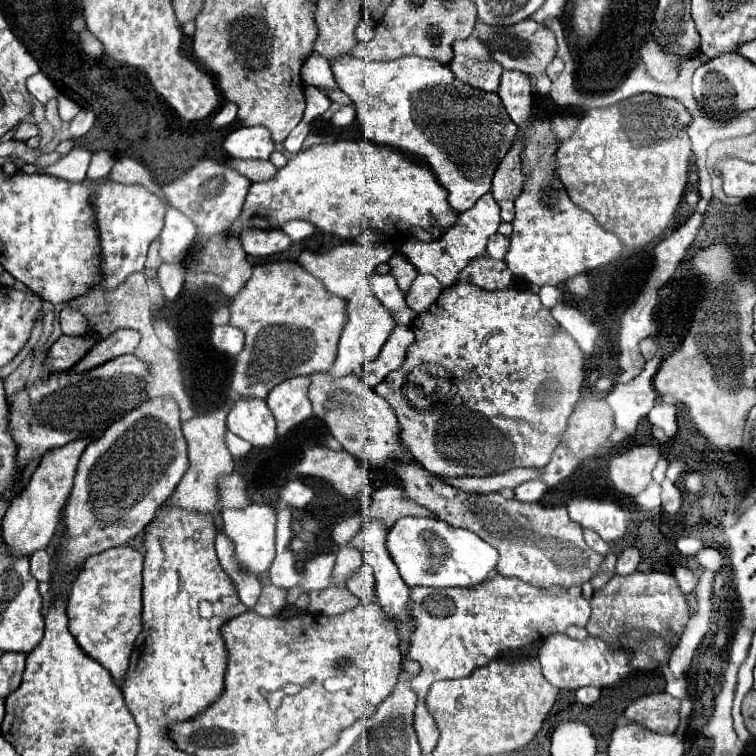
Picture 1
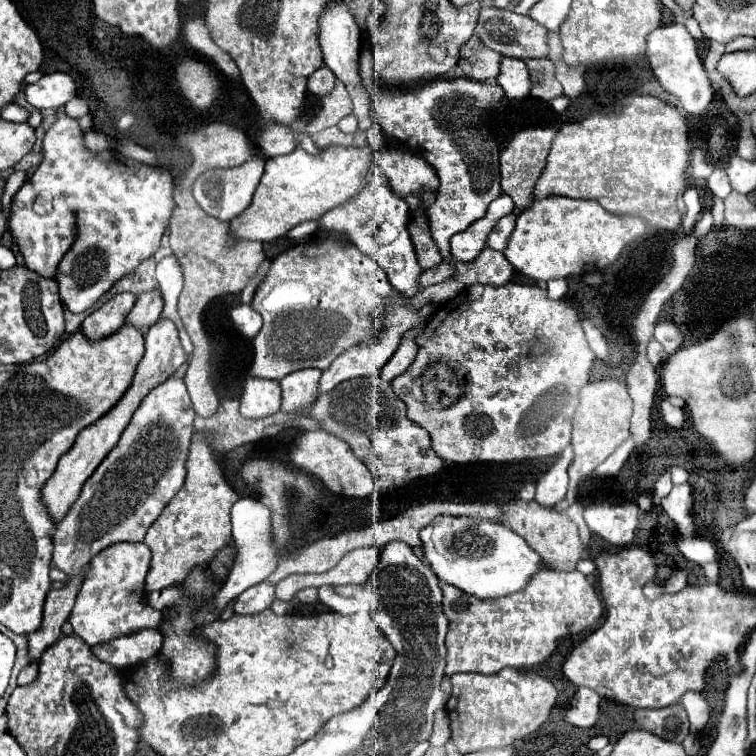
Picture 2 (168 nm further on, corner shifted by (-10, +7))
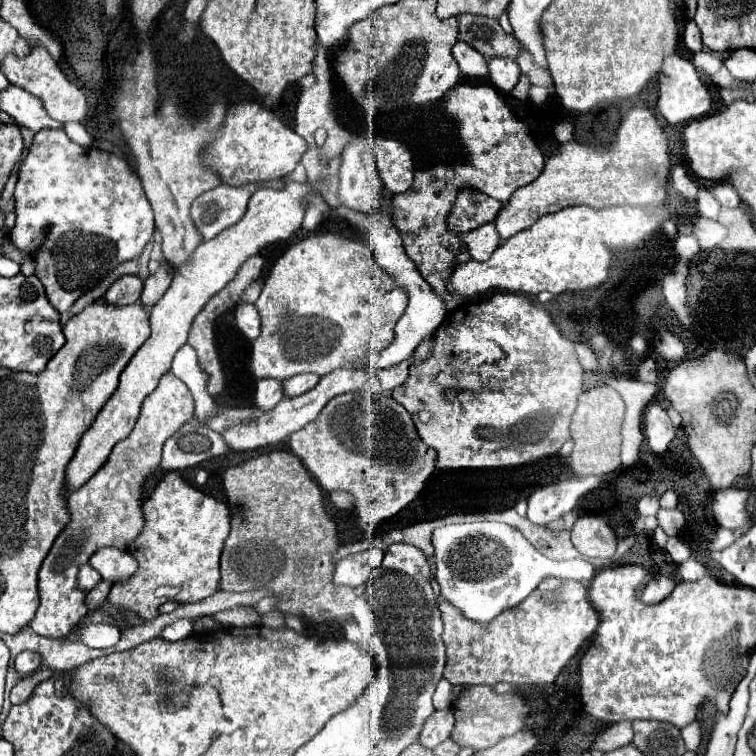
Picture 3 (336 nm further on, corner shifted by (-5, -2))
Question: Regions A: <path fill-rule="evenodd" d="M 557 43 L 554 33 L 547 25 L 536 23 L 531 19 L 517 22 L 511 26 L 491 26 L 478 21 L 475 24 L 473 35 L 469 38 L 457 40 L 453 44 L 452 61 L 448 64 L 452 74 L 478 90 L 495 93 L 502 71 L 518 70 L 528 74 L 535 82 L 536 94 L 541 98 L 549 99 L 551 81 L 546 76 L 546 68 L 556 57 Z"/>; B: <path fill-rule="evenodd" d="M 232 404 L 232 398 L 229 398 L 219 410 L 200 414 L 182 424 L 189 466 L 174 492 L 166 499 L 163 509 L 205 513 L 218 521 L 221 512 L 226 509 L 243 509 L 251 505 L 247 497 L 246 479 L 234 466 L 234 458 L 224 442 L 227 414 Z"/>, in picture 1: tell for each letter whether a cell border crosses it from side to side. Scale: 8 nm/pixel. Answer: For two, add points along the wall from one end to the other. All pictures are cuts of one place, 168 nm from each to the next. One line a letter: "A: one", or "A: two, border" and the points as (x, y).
A: two, border (472, 35), (475, 35), (482, 42), (491, 57), (504, 68)
B: two, border (237, 469), (229, 475), (225, 475), (218, 482), (218, 497), (222, 510)

